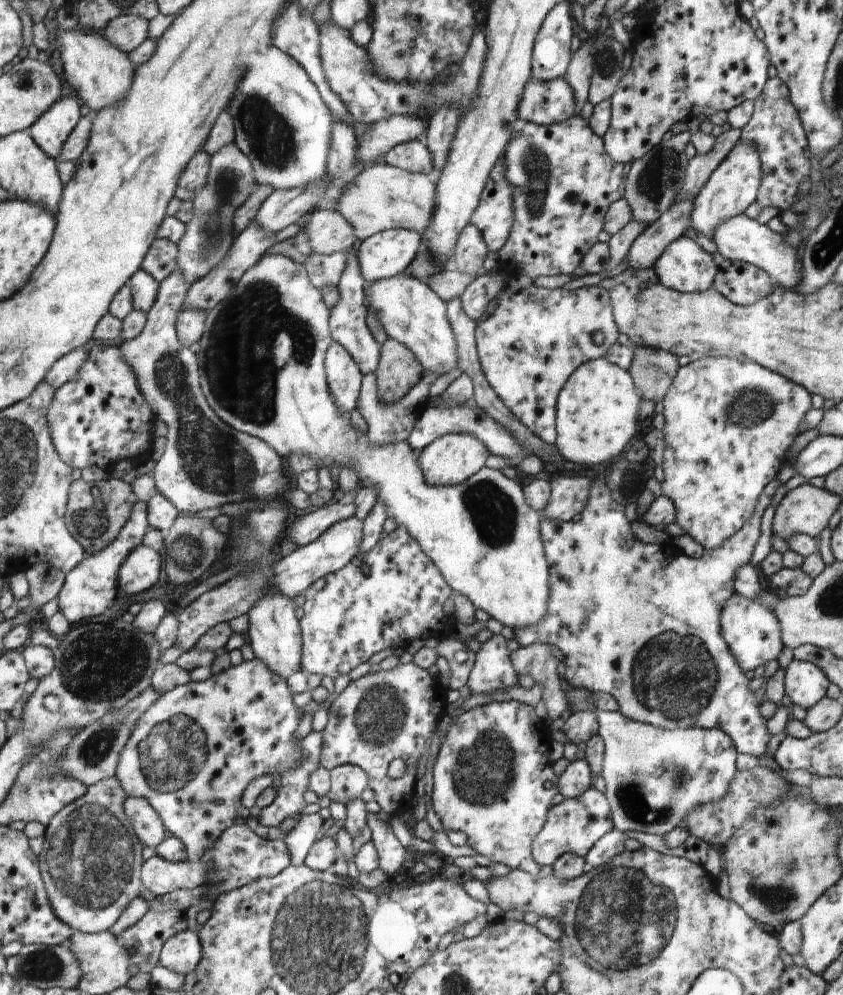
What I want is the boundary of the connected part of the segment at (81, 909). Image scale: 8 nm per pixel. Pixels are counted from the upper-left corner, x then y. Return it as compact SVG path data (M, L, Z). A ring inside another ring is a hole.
M116 777L102 780L89 788L89 794L70 804L47 827L41 868L54 909L63 922L84 933L104 933L114 929L125 911L146 894L143 870L146 844L140 839L126 811L129 795Z

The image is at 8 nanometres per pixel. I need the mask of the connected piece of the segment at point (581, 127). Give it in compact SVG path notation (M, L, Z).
M575 114L569 119L559 124L551 126L536 125L533 123L519 122L520 130L514 134L514 138L509 142L509 147L505 150L505 157L501 158L505 163L505 176L512 184L514 190L518 190L518 194L514 194L514 207L518 210L518 222L514 222L514 234L510 234L510 242L506 242L506 250L500 250L501 265L512 264L518 274L526 275L528 278L535 279L539 276L558 276L560 274L570 275L574 270L580 268L589 251L598 243L598 234L604 227L604 216L608 213L610 206L624 196L624 165L614 162L605 150L605 142L602 136L598 136L593 128L589 126L588 120L581 118L579 114Z

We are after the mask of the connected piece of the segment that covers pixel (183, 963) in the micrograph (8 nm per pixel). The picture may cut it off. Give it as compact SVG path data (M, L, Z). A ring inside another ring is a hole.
M181 931L168 940L161 955L161 964L170 970L188 975L196 973L205 958L200 932Z

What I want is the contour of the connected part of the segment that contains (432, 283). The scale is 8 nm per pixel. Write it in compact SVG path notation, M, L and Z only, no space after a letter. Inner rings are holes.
M444 269L428 277L425 282L448 304L454 298L460 297L477 276L478 274L463 274Z

